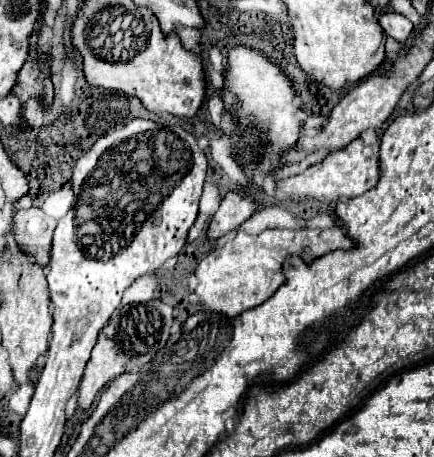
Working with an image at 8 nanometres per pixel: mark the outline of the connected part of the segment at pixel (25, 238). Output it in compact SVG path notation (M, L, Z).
M40 208L16 212L16 242L28 250L40 266L50 264L50 246L56 220L46 216Z

